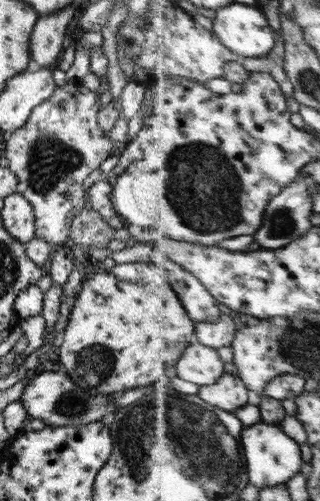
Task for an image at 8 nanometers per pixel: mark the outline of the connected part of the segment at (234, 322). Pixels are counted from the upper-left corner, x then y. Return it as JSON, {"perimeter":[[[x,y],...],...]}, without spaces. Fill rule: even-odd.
{"perimeter":[[[223,314],[218,322],[199,322],[196,324],[196,342],[217,349],[232,347],[240,326],[239,321],[230,314]]]}

